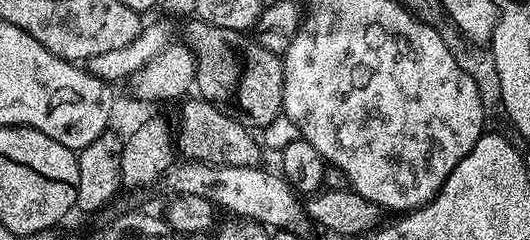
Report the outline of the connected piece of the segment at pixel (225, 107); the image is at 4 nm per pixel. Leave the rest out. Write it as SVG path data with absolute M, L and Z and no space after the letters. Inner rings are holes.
M199 21L189 25L186 43L196 56L194 87L199 98L213 103L249 129L268 127L276 118L281 118L284 106L284 60L281 56L270 53L270 49L262 49L260 43L241 32L218 29Z

